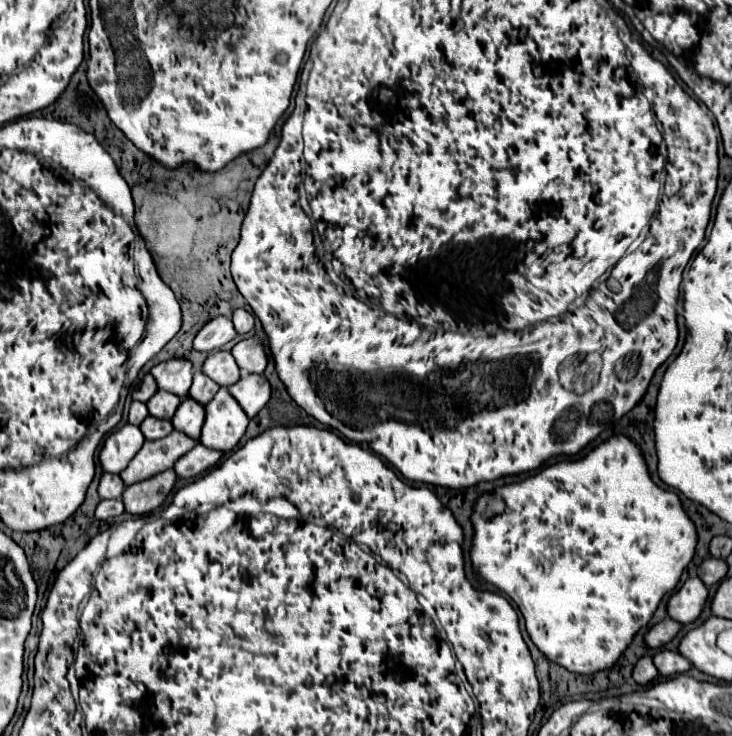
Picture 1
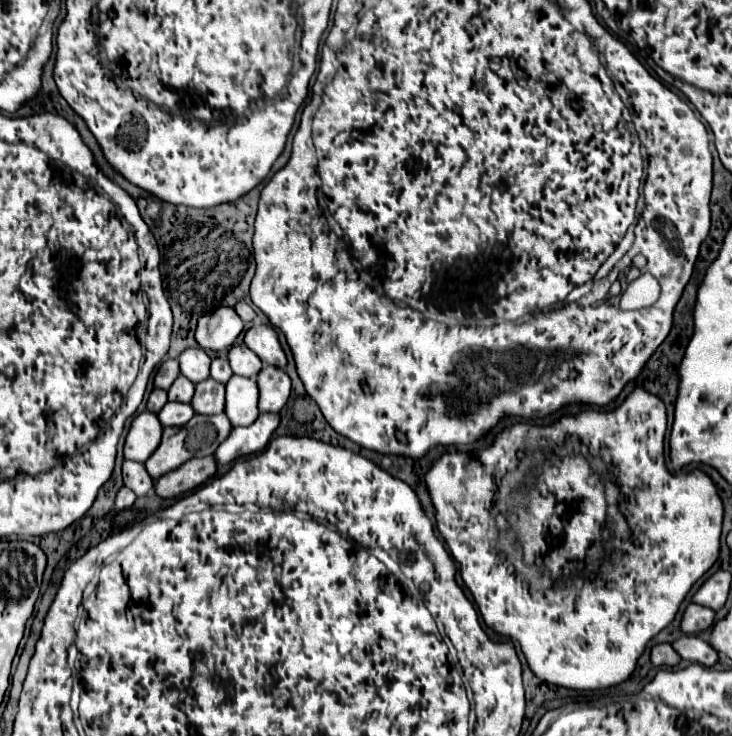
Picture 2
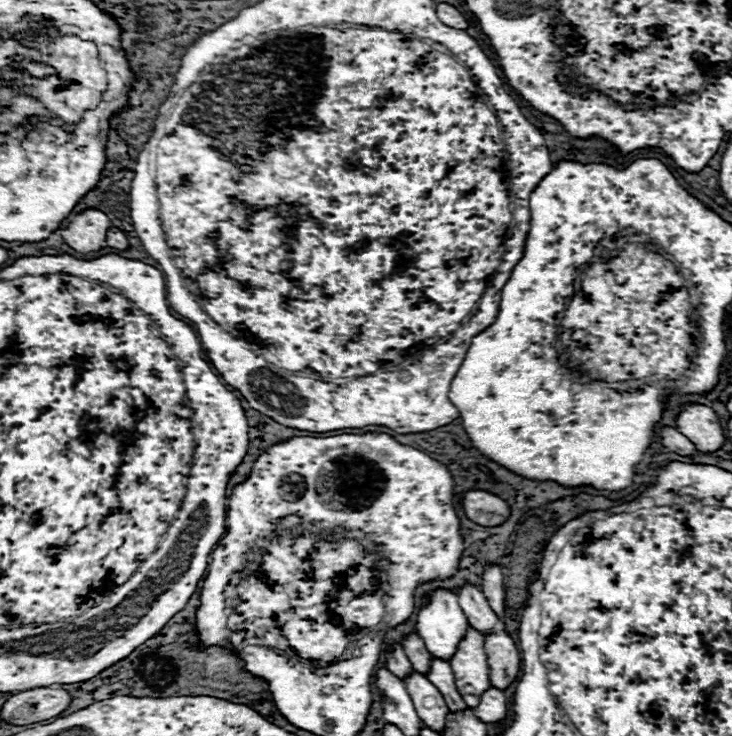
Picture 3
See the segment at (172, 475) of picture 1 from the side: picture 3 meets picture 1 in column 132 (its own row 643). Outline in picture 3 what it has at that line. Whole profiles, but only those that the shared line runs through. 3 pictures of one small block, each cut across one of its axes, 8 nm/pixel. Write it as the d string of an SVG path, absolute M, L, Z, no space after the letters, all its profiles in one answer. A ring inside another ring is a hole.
M498 630L484 636L484 650L488 656L490 684L504 690L516 680L520 670L518 646L506 630Z

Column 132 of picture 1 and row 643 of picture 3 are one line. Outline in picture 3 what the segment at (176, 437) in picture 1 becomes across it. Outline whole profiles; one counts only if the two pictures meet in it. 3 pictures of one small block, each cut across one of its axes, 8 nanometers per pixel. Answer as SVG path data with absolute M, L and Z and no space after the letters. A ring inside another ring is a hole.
M468 624L464 638L460 640L456 654L450 660L456 678L456 688L470 708L478 706L478 700L486 688L490 688L488 658L484 652L484 634Z

